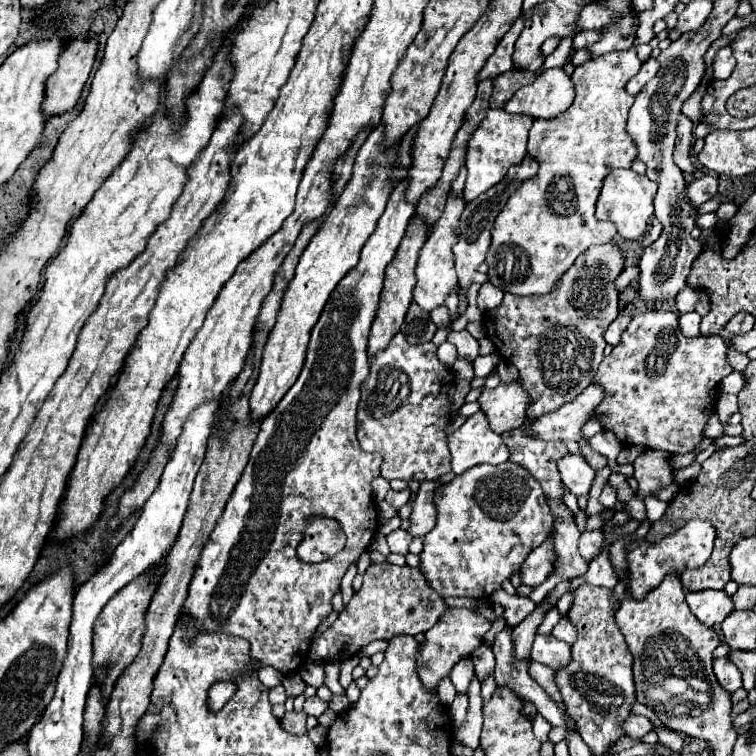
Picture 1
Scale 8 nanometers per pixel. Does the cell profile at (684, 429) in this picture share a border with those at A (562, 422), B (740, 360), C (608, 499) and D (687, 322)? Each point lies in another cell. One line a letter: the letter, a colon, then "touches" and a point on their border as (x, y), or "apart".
A: touches (601, 401)
B: touches (727, 359)
C: apart
D: touches (682, 332)

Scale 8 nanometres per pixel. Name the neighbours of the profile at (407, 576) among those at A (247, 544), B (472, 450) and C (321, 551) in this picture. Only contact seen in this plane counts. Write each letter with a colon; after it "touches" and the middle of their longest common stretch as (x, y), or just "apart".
A: touches (309, 647)
B: apart
C: apart

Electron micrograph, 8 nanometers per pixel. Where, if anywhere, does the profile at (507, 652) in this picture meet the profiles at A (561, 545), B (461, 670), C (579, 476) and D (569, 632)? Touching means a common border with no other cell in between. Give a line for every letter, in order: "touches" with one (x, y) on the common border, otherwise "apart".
A: apart
B: apart
C: apart
D: apart

